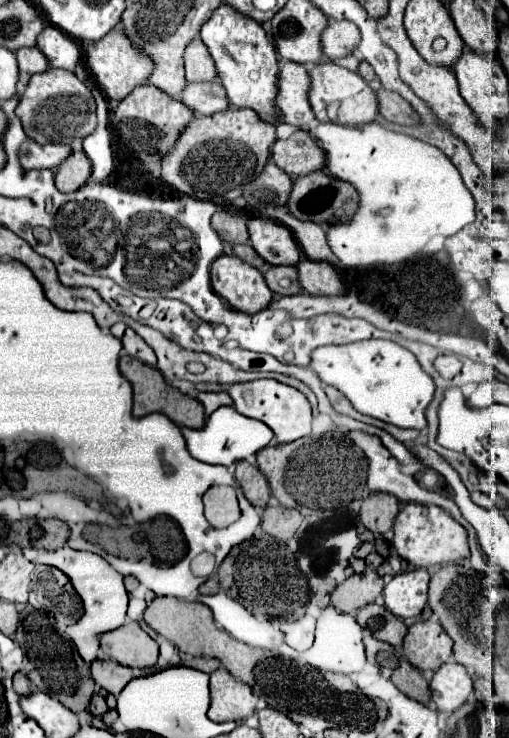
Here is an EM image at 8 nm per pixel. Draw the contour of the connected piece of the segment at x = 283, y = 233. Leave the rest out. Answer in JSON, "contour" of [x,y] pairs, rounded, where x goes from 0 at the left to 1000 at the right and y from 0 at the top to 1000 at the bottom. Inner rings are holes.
{"contour":[[[497,295],[489,298],[489,331],[501,341],[528,358],[583,358],[587,355],[587,333],[580,331],[572,314],[536,298]],[[540,336],[544,347],[528,339]]]}

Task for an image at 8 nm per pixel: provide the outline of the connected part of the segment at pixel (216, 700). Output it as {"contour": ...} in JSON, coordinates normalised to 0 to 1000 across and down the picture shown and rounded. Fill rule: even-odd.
{"contour":[[[442,905],[415,913],[415,959],[407,967],[418,978],[485,976],[501,967],[501,957],[505,943],[485,927],[462,921]]]}

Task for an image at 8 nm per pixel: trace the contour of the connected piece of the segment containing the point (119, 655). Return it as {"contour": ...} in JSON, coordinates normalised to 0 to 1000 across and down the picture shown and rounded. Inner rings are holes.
{"contour":[[[253,843],[198,862],[198,892],[230,894],[253,905],[297,905],[308,900],[312,875],[269,843]]]}

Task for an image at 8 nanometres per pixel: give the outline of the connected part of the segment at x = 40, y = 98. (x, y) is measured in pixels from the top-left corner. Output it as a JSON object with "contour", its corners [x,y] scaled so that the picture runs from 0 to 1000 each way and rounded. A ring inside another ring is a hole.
{"contour":[[[96,92],[81,100],[61,103],[29,146],[29,154],[41,163],[49,182],[77,195],[96,195],[96,192],[136,195],[147,187],[167,187],[171,179],[183,179],[191,168],[187,136],[171,114],[159,111],[143,98],[116,92]]]}

